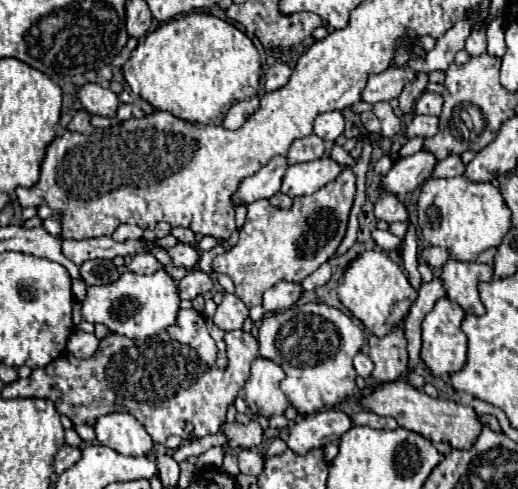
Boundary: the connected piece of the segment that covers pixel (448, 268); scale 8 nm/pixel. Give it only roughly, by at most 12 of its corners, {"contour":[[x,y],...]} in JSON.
{"contour":[[449,260],[441,282],[449,300],[467,314],[483,316],[479,282],[493,268]]}

